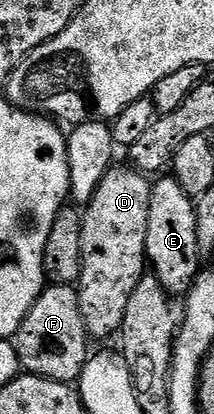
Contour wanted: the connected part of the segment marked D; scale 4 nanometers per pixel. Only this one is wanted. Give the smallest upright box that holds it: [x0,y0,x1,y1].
[75,168,152,340]

